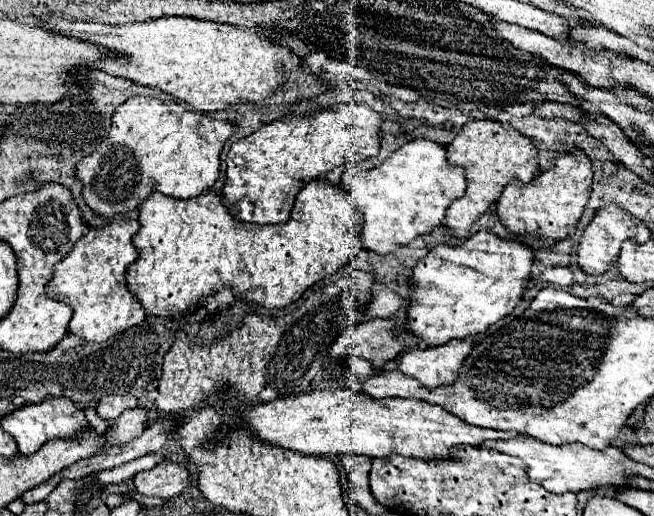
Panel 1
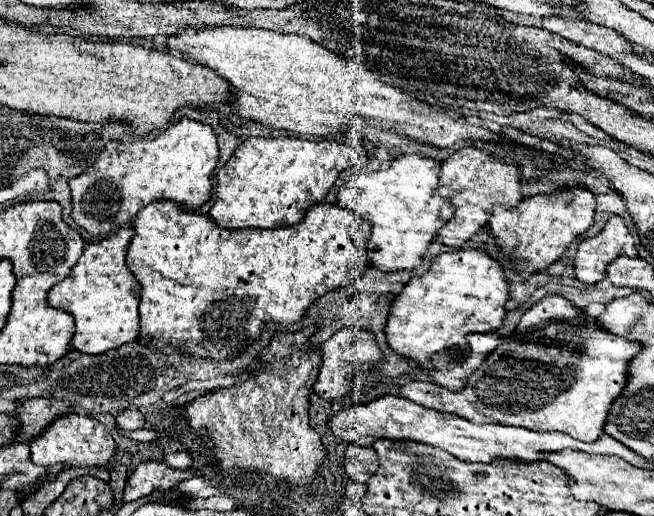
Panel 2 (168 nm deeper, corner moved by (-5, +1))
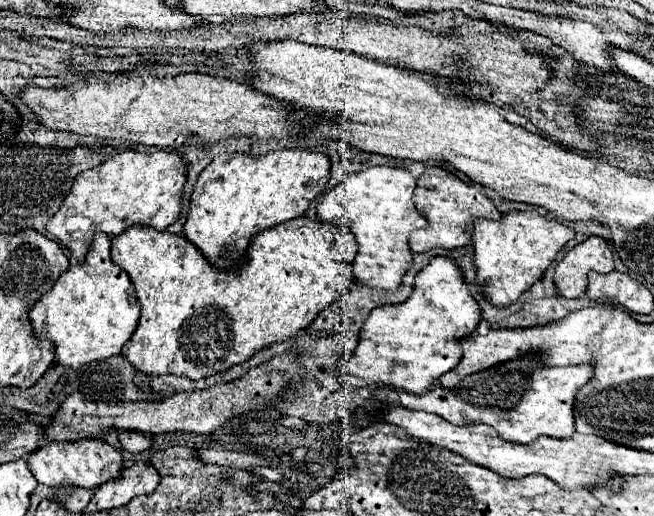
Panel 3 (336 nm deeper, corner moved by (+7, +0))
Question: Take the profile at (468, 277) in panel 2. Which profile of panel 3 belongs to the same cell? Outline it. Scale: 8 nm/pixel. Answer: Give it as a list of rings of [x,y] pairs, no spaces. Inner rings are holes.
[[[432,257],[416,275],[414,291],[404,303],[372,309],[362,325],[358,347],[340,363],[340,383],[346,389],[374,383],[420,395],[460,363],[460,341],[470,337],[478,323],[480,307],[470,297],[462,271],[452,259]]]

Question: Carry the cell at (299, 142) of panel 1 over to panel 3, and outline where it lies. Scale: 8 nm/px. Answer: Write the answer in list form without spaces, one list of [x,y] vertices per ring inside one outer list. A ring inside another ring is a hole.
[[[302,149],[272,151],[262,157],[248,157],[240,153],[220,153],[212,163],[198,175],[190,197],[190,211],[184,223],[184,237],[206,257],[206,261],[220,269],[232,271],[242,265],[250,241],[256,233],[270,229],[278,223],[302,217],[310,201],[320,195],[330,179],[330,159],[324,153],[312,153]]]

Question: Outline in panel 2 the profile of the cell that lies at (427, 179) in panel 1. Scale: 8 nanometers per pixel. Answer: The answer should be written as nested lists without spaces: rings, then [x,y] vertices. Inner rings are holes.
[[[402,154],[386,170],[356,172],[344,180],[338,190],[338,204],[350,208],[372,224],[372,238],[368,240],[370,266],[384,272],[396,272],[412,270],[422,264],[428,244],[454,214],[454,204],[438,192],[440,166],[440,160],[428,156]]]

